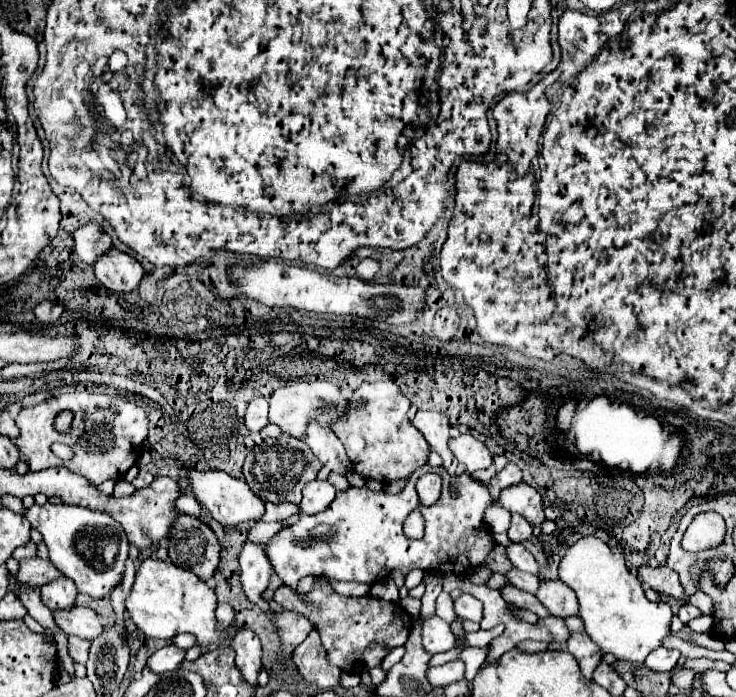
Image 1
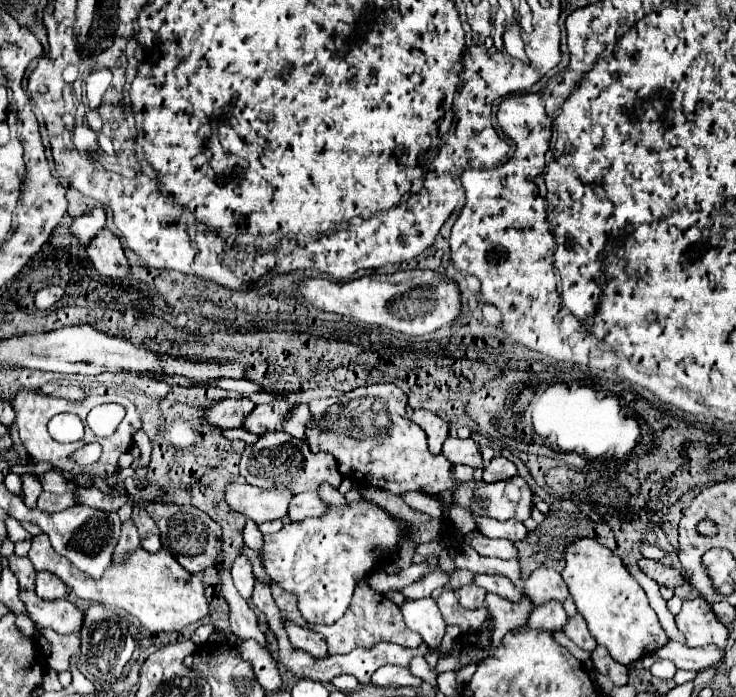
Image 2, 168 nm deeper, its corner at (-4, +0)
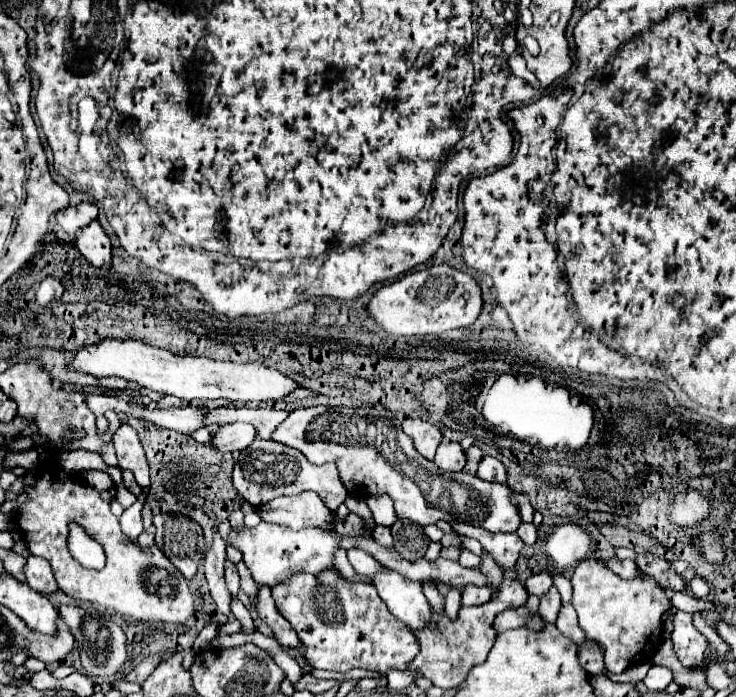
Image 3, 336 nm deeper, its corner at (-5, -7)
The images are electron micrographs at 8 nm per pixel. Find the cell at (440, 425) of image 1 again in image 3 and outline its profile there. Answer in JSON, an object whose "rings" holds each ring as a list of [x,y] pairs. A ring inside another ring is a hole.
{"rings":[[[405,419],[401,423],[403,431],[413,439],[415,449],[425,457],[425,459],[433,459],[435,457],[435,449],[441,443],[443,435],[441,429],[433,423],[427,423],[423,419]]]}

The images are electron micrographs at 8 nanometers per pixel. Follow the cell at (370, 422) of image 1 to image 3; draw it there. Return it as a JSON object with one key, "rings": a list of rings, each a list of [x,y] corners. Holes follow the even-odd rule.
{"rings":[[[379,405],[373,413],[355,409],[355,407],[309,407],[309,409],[295,409],[289,413],[289,417],[279,425],[279,429],[273,433],[273,439],[299,449],[313,465],[323,463],[335,463],[341,475],[341,481],[345,489],[355,497],[367,497],[367,495],[383,495],[387,493],[395,501],[395,511],[399,519],[409,519],[417,525],[433,525],[439,519],[445,519],[449,523],[463,521],[469,525],[483,527],[487,531],[503,531],[511,533],[517,531],[521,525],[519,507],[513,501],[513,491],[507,485],[499,483],[487,483],[479,479],[477,475],[469,473],[447,473],[441,471],[433,461],[425,459],[421,453],[417,453],[411,437],[407,437],[401,429],[401,425],[395,421],[395,417]]]}

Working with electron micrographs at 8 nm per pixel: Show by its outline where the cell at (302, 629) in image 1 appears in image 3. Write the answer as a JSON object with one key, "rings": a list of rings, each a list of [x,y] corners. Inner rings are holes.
{"rings":[[[237,563],[237,569],[239,569],[239,575],[241,575],[241,589],[255,601],[257,599],[257,593],[259,593],[259,583],[251,577],[249,569],[245,567],[245,563]]]}

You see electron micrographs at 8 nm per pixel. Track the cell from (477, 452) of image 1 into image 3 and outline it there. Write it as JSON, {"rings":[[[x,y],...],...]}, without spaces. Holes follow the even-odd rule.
{"rings":[[[445,441],[439,445],[433,463],[437,467],[441,467],[443,471],[461,471],[467,463],[467,457],[465,457],[465,451],[461,449],[459,443],[447,443]]]}

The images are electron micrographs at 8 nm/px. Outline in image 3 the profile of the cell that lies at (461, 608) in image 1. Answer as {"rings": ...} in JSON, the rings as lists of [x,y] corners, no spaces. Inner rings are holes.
{"rings":[[[469,585],[463,589],[463,605],[473,607],[473,605],[483,605],[491,599],[491,589],[489,587],[475,587]]]}

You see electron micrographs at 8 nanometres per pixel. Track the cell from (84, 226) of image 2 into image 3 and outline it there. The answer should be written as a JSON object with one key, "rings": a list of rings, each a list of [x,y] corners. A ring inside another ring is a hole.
{"rings":[[[81,203],[77,207],[67,207],[67,209],[59,211],[57,221],[69,235],[75,235],[79,229],[87,227],[89,223],[93,223],[97,219],[97,215],[99,215],[97,205]]]}

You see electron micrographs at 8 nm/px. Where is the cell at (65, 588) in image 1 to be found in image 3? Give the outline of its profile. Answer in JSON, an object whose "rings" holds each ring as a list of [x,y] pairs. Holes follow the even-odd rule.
{"rings":[[[29,557],[27,565],[25,565],[25,575],[27,575],[27,583],[33,591],[41,593],[41,595],[51,595],[55,593],[59,587],[55,583],[53,571],[49,567],[47,561],[43,561],[41,557]]]}

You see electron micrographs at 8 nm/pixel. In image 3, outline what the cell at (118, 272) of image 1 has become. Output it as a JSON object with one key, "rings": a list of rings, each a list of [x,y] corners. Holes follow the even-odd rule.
{"rings":[[[93,221],[91,225],[87,225],[87,229],[81,229],[75,235],[75,245],[81,251],[81,255],[93,265],[93,267],[103,267],[103,269],[111,269],[111,241],[105,235],[105,231],[101,229],[99,221]]]}

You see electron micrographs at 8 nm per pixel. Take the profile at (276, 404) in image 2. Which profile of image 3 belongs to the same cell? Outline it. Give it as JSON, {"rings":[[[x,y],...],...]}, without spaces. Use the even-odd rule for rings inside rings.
{"rings":[[[231,423],[215,431],[213,447],[217,447],[219,451],[241,451],[247,445],[251,445],[255,437],[257,437],[257,429],[253,425]]]}

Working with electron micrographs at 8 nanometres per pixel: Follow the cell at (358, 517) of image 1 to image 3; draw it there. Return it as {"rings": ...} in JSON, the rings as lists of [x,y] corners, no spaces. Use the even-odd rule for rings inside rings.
{"rings":[[[263,521],[253,529],[243,527],[241,531],[231,529],[229,533],[229,543],[243,553],[243,561],[251,571],[253,579],[265,587],[285,583],[297,573],[311,573],[317,577],[319,573],[333,569],[333,553],[339,549],[339,541],[339,533],[321,527],[305,527],[301,531],[291,531]]]}

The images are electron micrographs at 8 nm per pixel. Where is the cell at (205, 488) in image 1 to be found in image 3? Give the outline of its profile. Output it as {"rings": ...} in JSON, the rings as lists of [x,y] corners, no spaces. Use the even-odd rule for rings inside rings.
{"rings":[[[303,491],[295,497],[273,499],[271,503],[259,505],[259,509],[255,511],[263,521],[277,523],[279,527],[287,527],[293,531],[311,525],[321,525],[323,529],[329,529],[333,517],[333,513],[323,505],[323,501],[311,491]]]}

